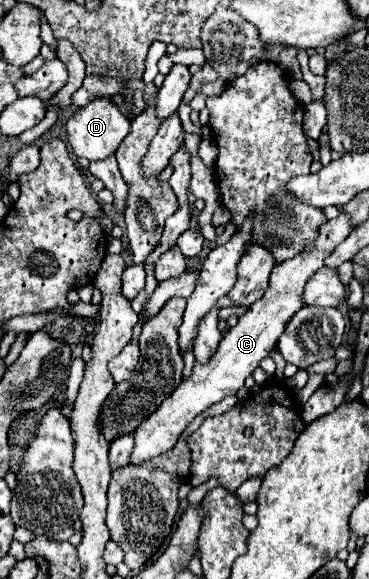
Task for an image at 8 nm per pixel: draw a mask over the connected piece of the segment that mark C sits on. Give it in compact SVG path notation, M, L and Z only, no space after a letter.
M341 212L337 220L329 220L319 228L319 238L311 246L307 246L299 256L285 260L273 268L269 278L269 288L263 294L263 298L257 300L257 304L253 304L253 308L249 308L239 318L239 322L225 332L221 344L217 346L217 352L213 352L213 356L205 364L195 362L191 376L183 378L183 382L177 386L177 392L173 392L173 396L169 396L169 400L165 400L165 404L161 404L161 408L157 408L157 412L153 412L141 424L141 428L137 428L135 448L129 456L131 464L143 464L171 450L173 444L179 440L181 432L193 422L195 416L199 416L205 408L217 404L225 396L235 394L245 384L245 378L253 374L259 362L265 356L269 356L269 352L277 346L279 336L285 332L285 322L289 322L289 318L297 312L297 308L303 308L301 296L307 280L319 268L325 266L323 260L333 252L333 248L339 242L343 242L349 236L349 232L351 232L349 216Z

